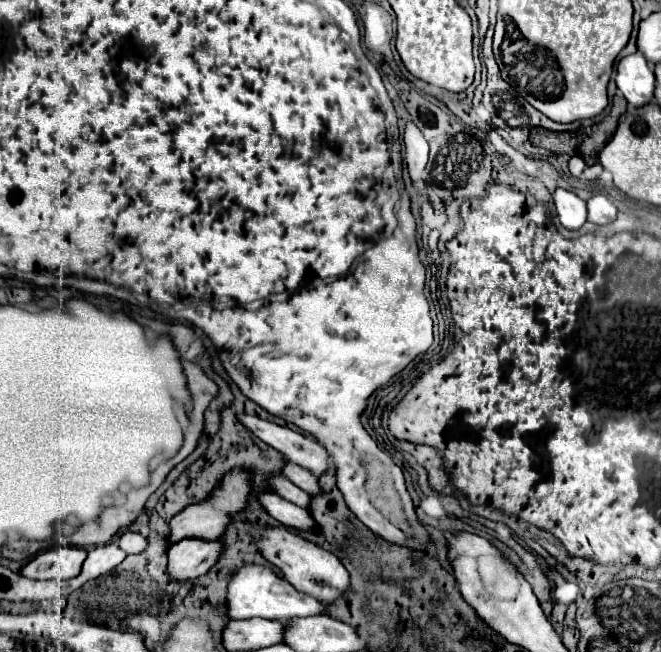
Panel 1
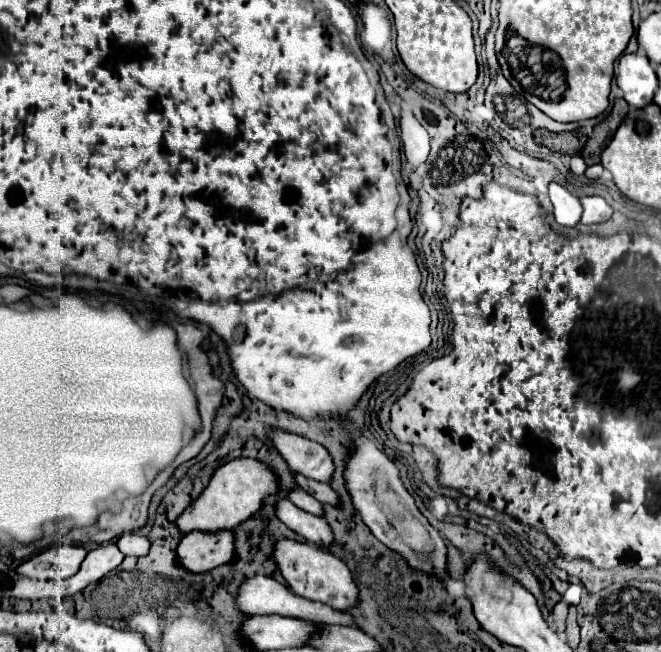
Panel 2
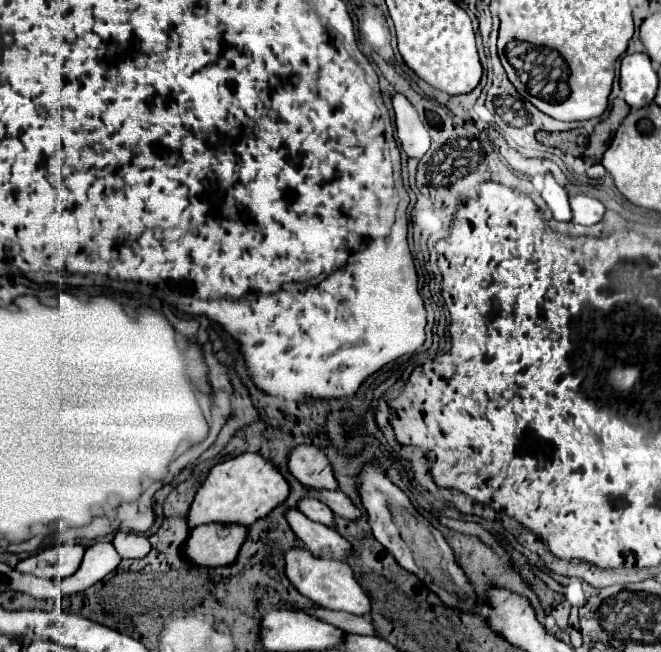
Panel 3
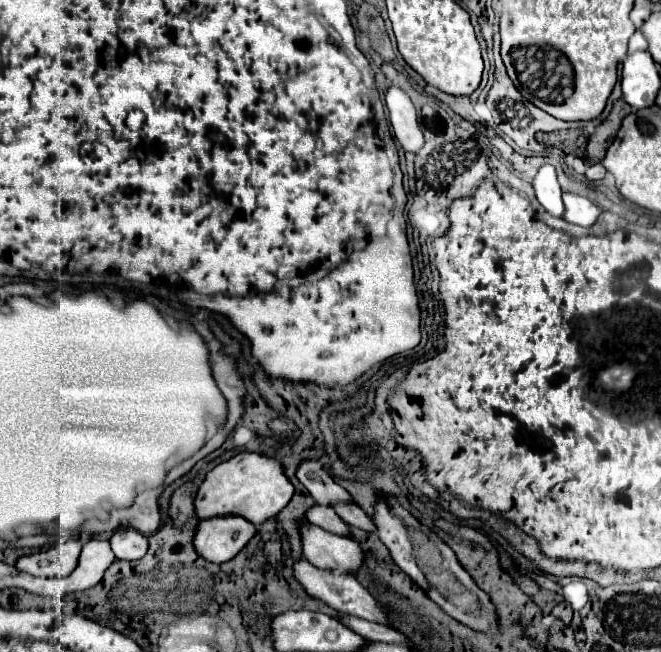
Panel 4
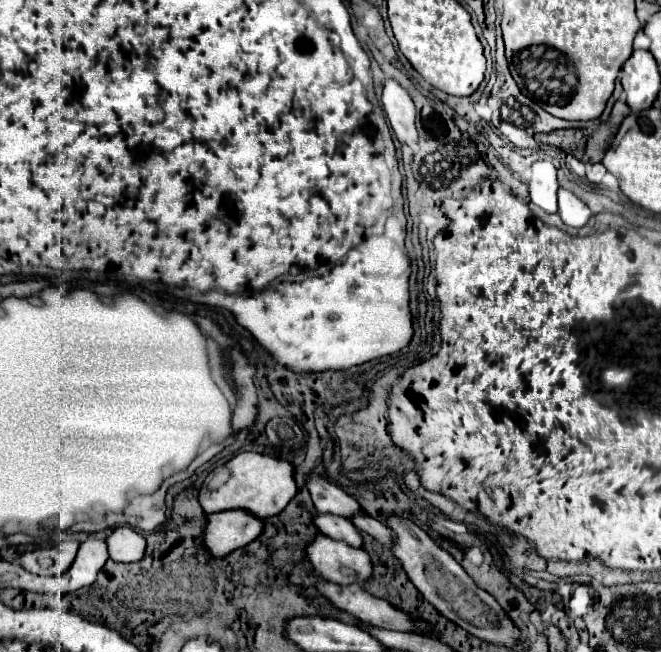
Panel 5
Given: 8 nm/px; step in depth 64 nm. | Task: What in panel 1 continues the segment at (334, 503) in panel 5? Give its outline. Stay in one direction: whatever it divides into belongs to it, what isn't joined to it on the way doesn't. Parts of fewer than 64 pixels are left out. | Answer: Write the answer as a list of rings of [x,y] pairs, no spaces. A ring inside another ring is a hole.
[[[238,414],[236,416],[242,426],[246,426],[254,436],[258,436],[268,446],[282,452],[282,456],[294,464],[300,464],[302,468],[308,468],[312,474],[320,476],[328,468],[328,454],[326,450],[316,444],[314,440],[302,436],[300,432],[294,432],[286,426],[278,426],[268,420],[260,420],[256,416]]]

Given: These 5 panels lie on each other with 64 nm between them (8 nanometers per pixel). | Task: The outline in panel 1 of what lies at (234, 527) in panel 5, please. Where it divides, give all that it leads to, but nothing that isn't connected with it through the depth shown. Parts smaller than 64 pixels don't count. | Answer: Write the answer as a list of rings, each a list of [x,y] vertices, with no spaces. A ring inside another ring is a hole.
[[[180,540],[168,550],[168,574],[174,580],[194,580],[206,574],[220,556],[220,542]]]

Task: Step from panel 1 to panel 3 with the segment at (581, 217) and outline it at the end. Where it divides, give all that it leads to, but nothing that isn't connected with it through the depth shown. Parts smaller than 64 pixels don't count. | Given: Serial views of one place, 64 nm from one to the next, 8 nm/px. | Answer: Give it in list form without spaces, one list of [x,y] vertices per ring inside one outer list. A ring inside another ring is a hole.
[[[552,174],[544,176],[544,190],[542,190],[542,198],[546,200],[546,204],[550,206],[554,218],[558,222],[570,222],[572,220],[572,208],[568,204],[568,192],[552,178]]]

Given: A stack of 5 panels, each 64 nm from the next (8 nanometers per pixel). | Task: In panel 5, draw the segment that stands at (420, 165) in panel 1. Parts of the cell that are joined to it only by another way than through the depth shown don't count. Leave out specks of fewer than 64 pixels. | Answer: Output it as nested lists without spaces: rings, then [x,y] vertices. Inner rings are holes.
[[[386,80],[384,84],[384,92],[382,92],[382,104],[384,104],[384,112],[386,118],[396,134],[396,138],[402,144],[412,144],[418,140],[418,132],[416,132],[416,108],[412,98],[408,96],[408,92],[396,82],[396,80]]]

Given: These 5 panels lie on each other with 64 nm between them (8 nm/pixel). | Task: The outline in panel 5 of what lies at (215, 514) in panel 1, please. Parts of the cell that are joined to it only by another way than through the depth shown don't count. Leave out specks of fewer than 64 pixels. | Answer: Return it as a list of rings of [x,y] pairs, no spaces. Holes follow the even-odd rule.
[[[240,452],[232,460],[214,468],[206,476],[206,480],[200,488],[200,494],[198,494],[198,502],[204,510],[204,514],[214,514],[214,512],[224,512],[224,510],[246,510],[252,516],[266,520],[266,518],[282,512],[286,508],[286,504],[296,496],[298,488],[296,488],[292,474],[294,474],[294,468],[286,460],[272,458],[272,456],[258,454],[258,452]],[[220,470],[228,470],[228,480],[216,488],[216,486],[212,486],[212,478]]]

